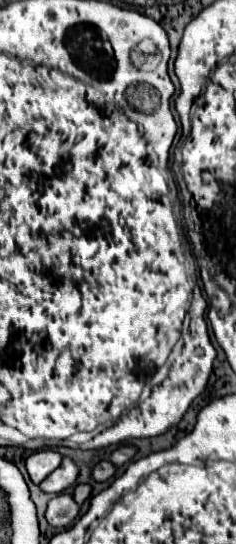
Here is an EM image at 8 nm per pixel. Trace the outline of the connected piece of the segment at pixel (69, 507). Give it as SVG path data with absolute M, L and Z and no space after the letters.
M65 492L65 494L57 494L49 502L47 512L45 512L45 520L49 522L49 526L65 528L65 526L69 526L77 518L77 512L79 512L79 506L71 498L71 494Z

